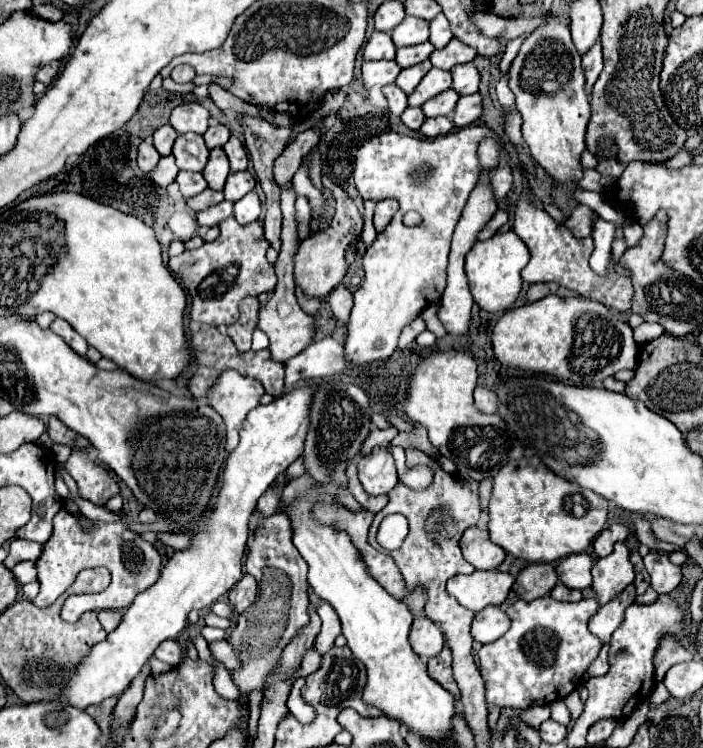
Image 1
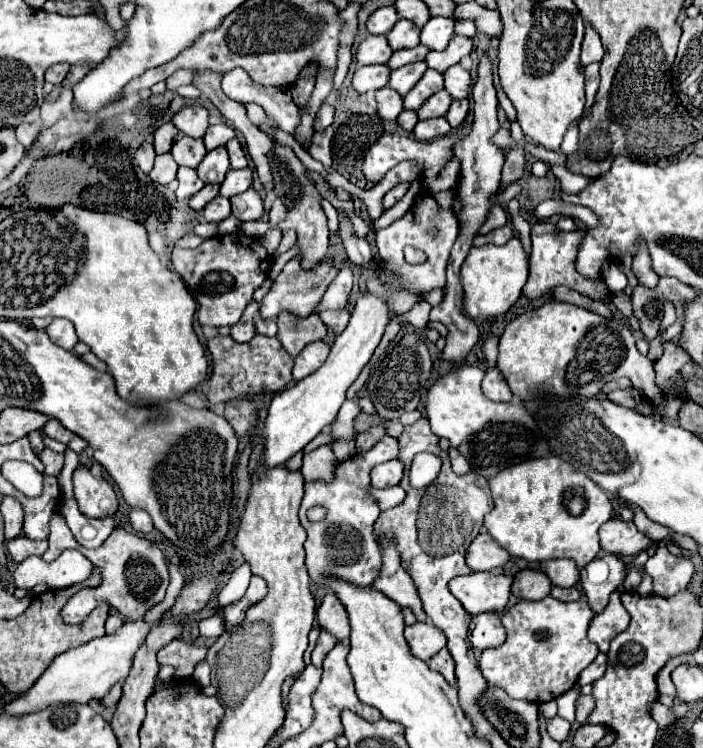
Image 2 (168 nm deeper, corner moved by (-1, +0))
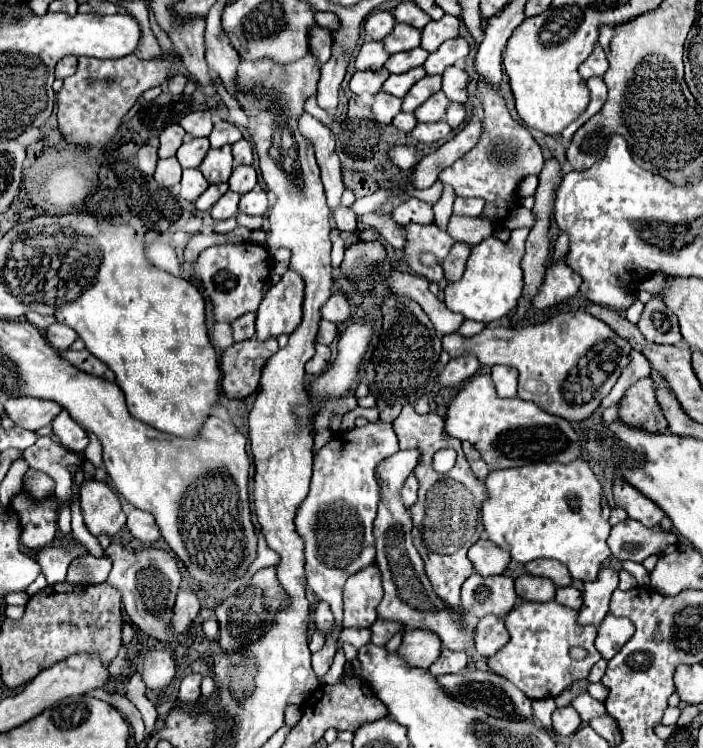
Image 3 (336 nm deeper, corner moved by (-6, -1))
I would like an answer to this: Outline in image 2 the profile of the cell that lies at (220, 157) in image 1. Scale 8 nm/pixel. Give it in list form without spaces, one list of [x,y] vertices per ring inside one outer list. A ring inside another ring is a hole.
[[[217,147],[205,155],[205,159],[199,163],[197,173],[203,183],[221,183],[231,169],[229,155],[225,147]]]

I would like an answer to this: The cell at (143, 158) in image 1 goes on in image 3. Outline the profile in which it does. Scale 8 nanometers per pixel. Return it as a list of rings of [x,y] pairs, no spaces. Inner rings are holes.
[[[156,140],[144,144],[144,146],[138,150],[138,168],[140,168],[144,174],[148,174],[148,176],[154,174],[154,168],[156,168],[156,162],[158,162],[158,154],[156,154],[156,152],[158,152]]]

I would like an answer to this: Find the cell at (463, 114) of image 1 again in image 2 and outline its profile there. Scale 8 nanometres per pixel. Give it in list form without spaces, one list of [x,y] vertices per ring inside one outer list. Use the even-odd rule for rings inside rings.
[[[455,99],[447,111],[447,121],[451,127],[459,127],[469,113],[469,99]]]

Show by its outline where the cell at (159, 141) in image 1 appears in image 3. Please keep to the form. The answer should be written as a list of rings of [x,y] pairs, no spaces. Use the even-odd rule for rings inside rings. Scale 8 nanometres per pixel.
[[[172,124],[168,126],[162,134],[160,134],[160,150],[158,150],[158,156],[160,158],[170,158],[176,154],[176,150],[180,148],[182,144],[182,138],[184,138],[184,128],[180,128],[178,124]]]

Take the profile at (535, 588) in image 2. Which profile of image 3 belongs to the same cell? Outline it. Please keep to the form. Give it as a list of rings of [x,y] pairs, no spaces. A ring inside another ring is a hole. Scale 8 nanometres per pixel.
[[[522,574],[516,578],[516,594],[522,600],[530,600],[530,602],[550,602],[554,600],[556,586],[548,578]]]

